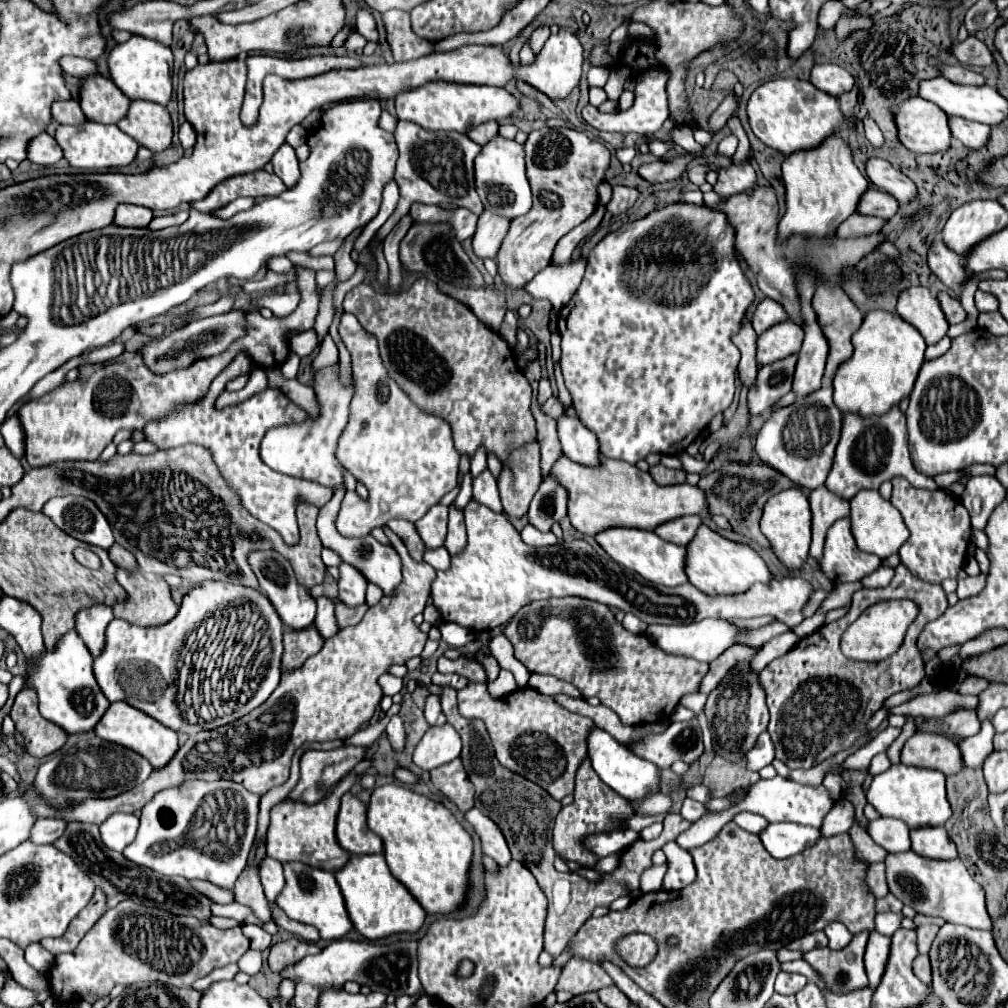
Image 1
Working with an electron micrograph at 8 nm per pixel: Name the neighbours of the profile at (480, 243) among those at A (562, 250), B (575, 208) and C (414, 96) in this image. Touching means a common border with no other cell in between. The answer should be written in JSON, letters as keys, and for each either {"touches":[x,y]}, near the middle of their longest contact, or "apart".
{"A":"apart","B":{"touches":[503,239]},"C":"apart"}

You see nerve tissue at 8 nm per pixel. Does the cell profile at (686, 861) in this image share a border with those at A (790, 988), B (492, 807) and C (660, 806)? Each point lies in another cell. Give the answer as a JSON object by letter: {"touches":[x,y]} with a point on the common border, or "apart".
{"A":"apart","B":{"touches":[667,842]},"C":"apart"}

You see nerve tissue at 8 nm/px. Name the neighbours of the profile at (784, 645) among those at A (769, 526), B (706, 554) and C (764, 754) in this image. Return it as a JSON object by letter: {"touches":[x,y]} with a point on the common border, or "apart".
{"A":"apart","B":"apart","C":"apart"}

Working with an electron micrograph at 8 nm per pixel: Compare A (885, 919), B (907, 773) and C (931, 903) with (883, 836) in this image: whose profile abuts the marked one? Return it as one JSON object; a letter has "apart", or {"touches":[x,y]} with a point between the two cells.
{"A":"apart","B":{"touches":[898,819]},"C":{"touches":[898,852]}}

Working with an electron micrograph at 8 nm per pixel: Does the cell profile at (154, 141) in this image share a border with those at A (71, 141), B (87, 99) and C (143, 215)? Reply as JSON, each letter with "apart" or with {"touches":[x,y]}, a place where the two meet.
{"A":{"touches":[127,134]},"B":{"touches":[125,113]},"C":"apart"}

